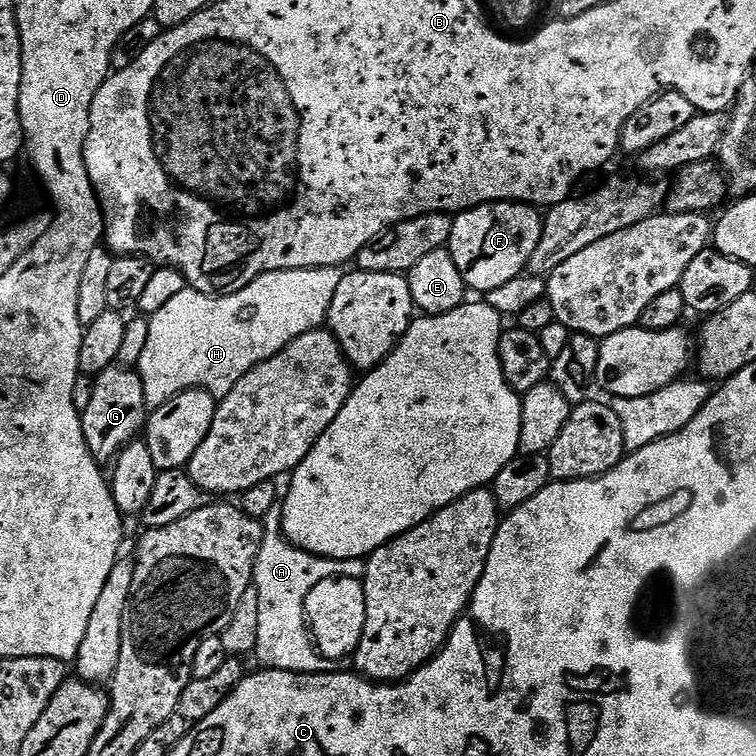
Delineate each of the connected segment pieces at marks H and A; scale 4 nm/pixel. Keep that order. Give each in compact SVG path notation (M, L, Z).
M291 268L267 272L250 286L238 290L229 296L207 296L194 288L185 288L182 294L176 295L171 302L166 302L149 319L150 335L146 338L146 350L138 371L144 383L144 393L149 409L162 406L170 398L191 388L206 388L217 398L222 398L234 390L234 386L254 366L274 358L294 338L319 329L327 321L330 302L338 294L338 282L342 282L345 273L340 268Z
M275 504L266 514L262 522L264 525L264 537L262 546L258 550L256 565L252 571L252 582L254 585L254 596L256 592L256 656L261 660L264 668L274 670L286 670L287 672L334 672L338 664L335 660L323 660L312 648L312 640L306 631L304 619L304 603L307 595L314 586L327 579L336 577L360 580L364 575L366 567L364 560L328 560L325 556L315 556L309 552L303 552L295 548L284 536L282 526L283 507Z

